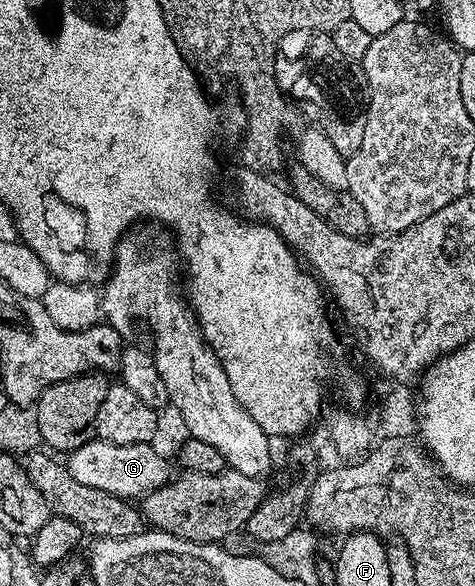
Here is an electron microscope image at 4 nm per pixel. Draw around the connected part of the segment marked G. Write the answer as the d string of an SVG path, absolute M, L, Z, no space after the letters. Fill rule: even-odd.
M87 440L69 455L68 469L80 484L100 488L100 492L115 494L127 500L138 500L171 481L170 462L151 443L112 444L101 440Z

